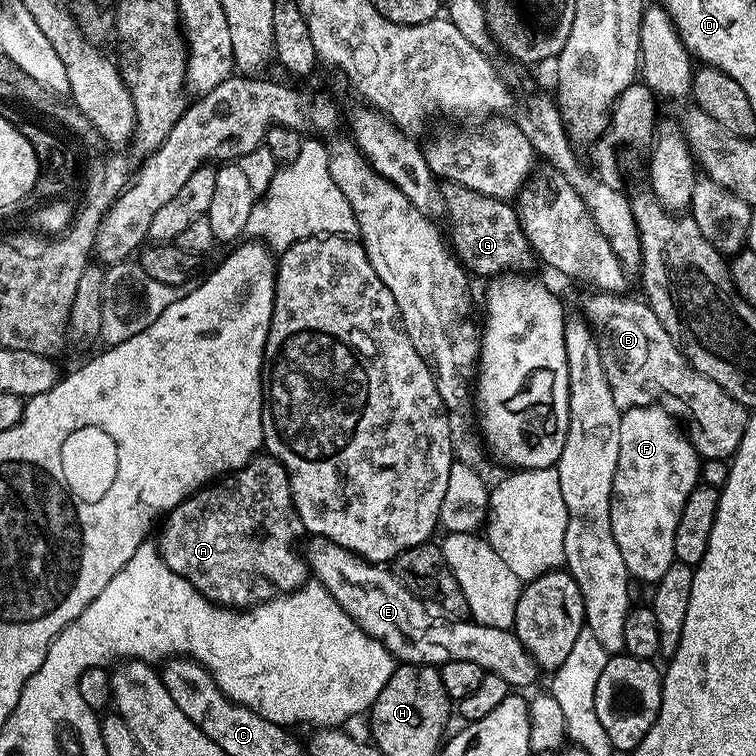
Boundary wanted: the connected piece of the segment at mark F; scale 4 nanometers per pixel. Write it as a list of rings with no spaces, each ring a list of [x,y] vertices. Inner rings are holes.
[[[643,402],[623,409],[610,522],[614,540],[622,550],[622,560],[626,562],[626,570],[633,581],[645,580],[648,586],[655,585],[676,560],[674,530],[678,530],[678,518],[682,518],[682,506],[686,506],[686,498],[690,498],[690,494],[698,487],[701,463],[702,457],[688,439],[681,421],[679,424],[666,409]]]

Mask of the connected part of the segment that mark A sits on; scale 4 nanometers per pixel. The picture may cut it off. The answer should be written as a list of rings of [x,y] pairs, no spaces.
[[[257,454],[249,460],[248,465],[244,468],[239,468],[237,472],[225,475],[223,478],[209,483],[207,486],[201,488],[199,492],[193,492],[177,508],[167,513],[163,524],[164,529],[160,532],[158,547],[160,549],[160,556],[166,562],[166,566],[170,566],[170,570],[174,570],[174,574],[186,578],[207,600],[211,600],[217,606],[233,610],[248,610],[257,604],[274,600],[277,596],[286,596],[289,592],[294,592],[296,589],[304,587],[306,581],[309,579],[310,569],[305,557],[301,553],[300,556],[296,553],[296,535],[301,535],[302,525],[300,523],[300,515],[297,514],[296,507],[292,501],[292,483],[288,477],[288,471],[273,456]]]

